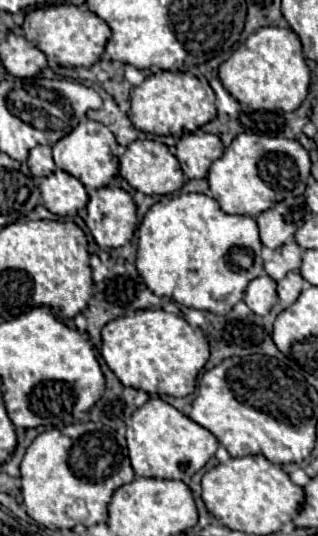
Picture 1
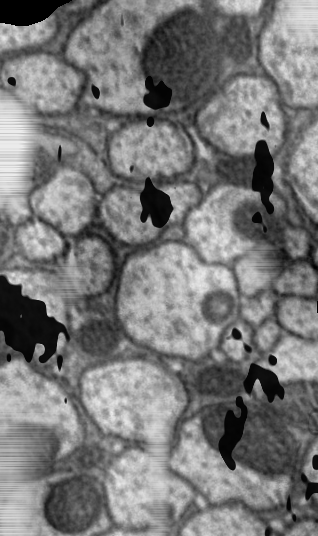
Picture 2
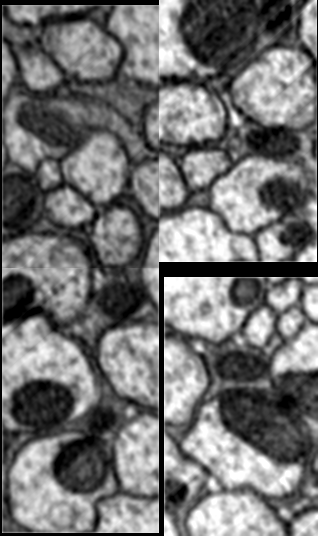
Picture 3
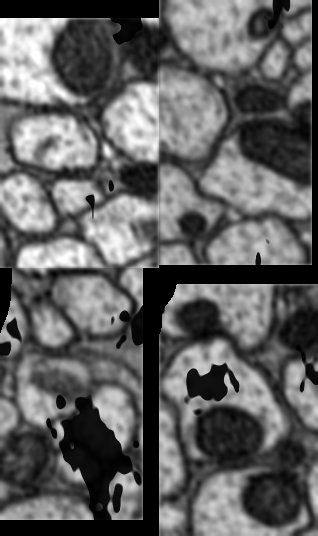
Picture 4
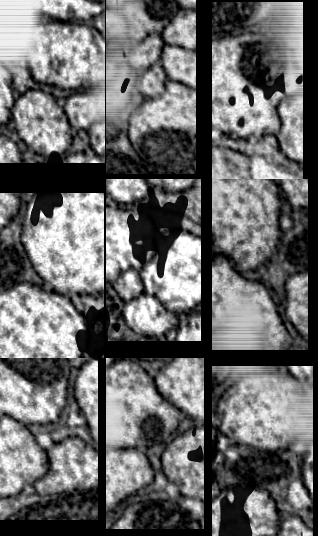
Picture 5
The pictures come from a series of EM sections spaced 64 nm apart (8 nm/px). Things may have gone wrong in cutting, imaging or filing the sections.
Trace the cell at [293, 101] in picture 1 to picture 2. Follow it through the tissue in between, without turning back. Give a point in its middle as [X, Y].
[244, 119]

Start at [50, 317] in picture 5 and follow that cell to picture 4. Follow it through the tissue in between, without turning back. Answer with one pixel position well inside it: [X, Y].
[180, 113]

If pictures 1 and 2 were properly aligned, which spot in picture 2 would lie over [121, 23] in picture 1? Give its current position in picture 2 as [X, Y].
[98, 71]

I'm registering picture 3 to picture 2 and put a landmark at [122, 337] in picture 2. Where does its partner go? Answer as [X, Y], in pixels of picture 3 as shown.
[145, 302]

